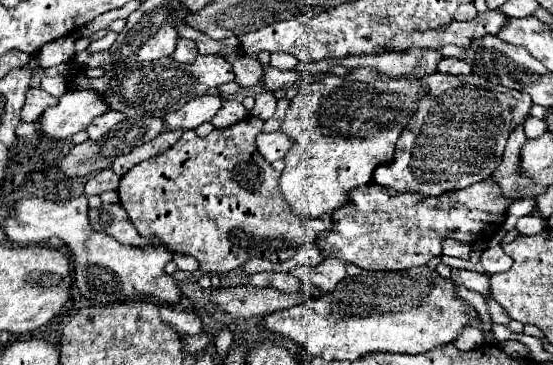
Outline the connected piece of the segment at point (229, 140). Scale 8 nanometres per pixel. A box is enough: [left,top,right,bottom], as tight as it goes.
[117,116,315,274]

